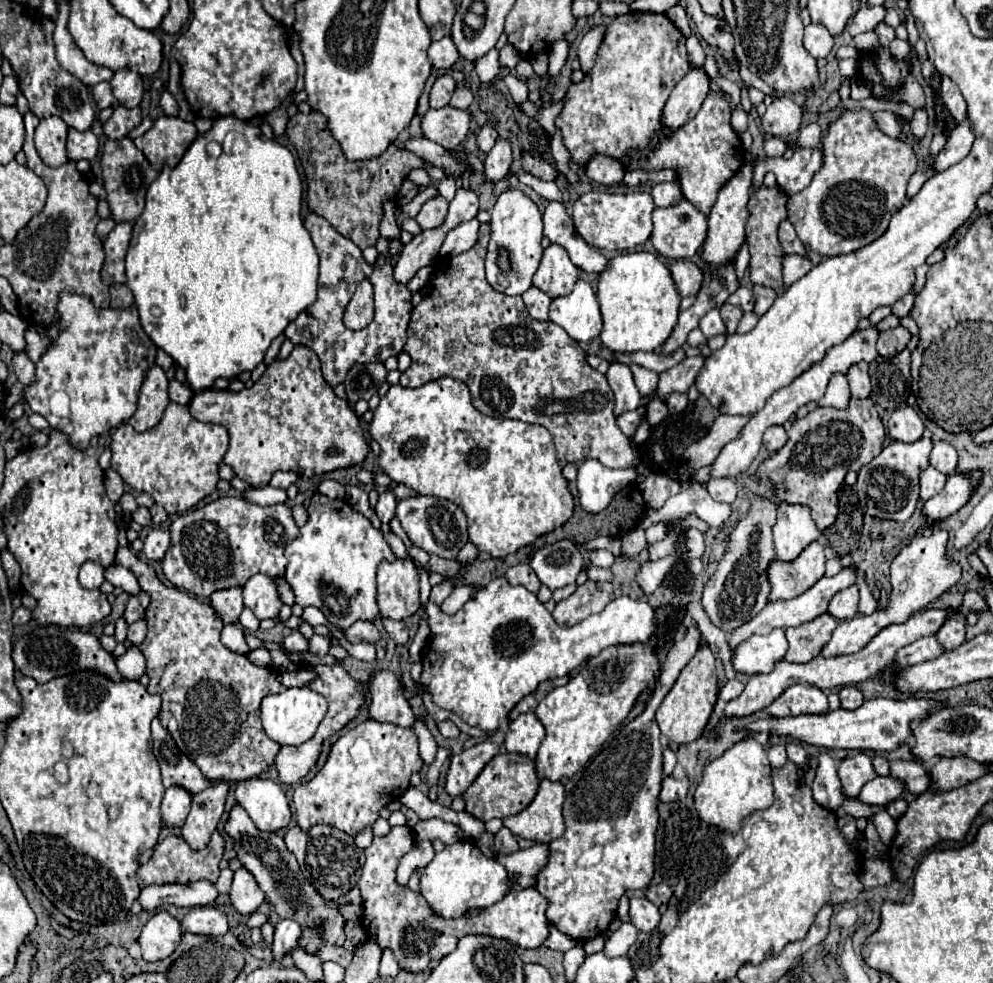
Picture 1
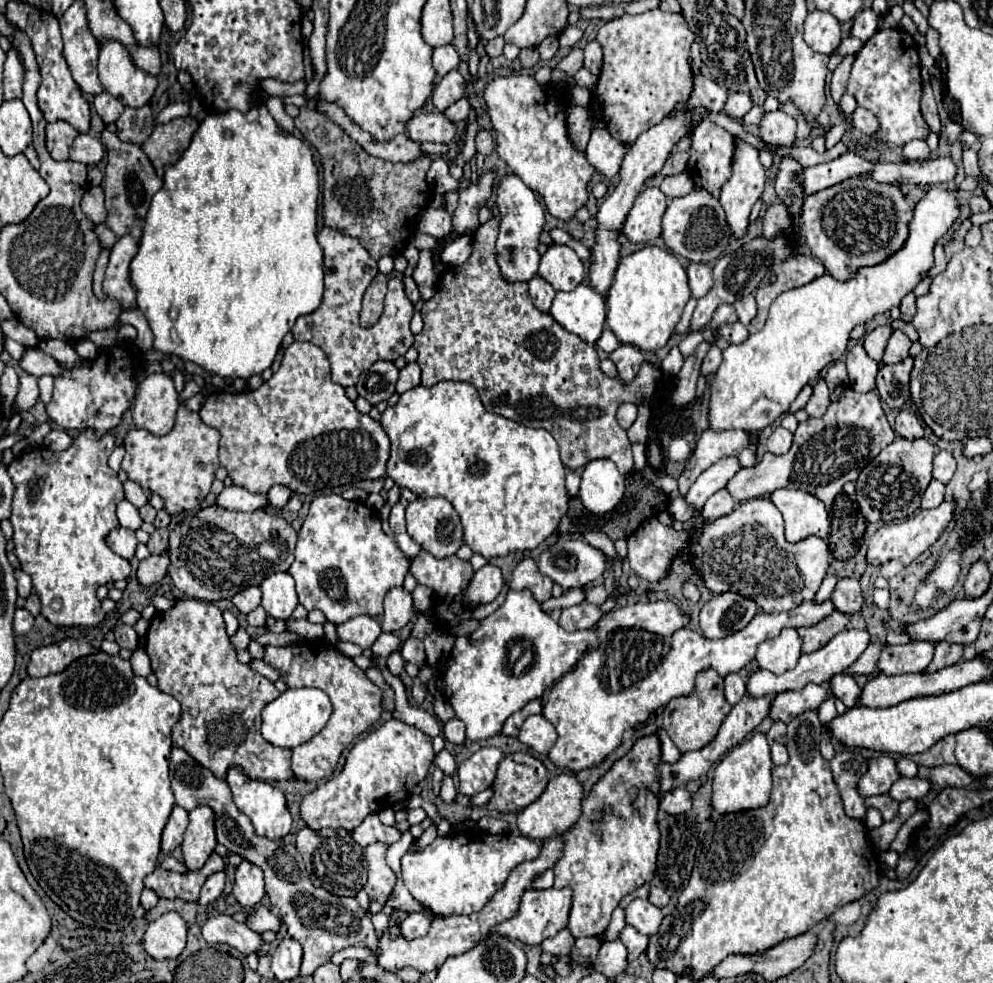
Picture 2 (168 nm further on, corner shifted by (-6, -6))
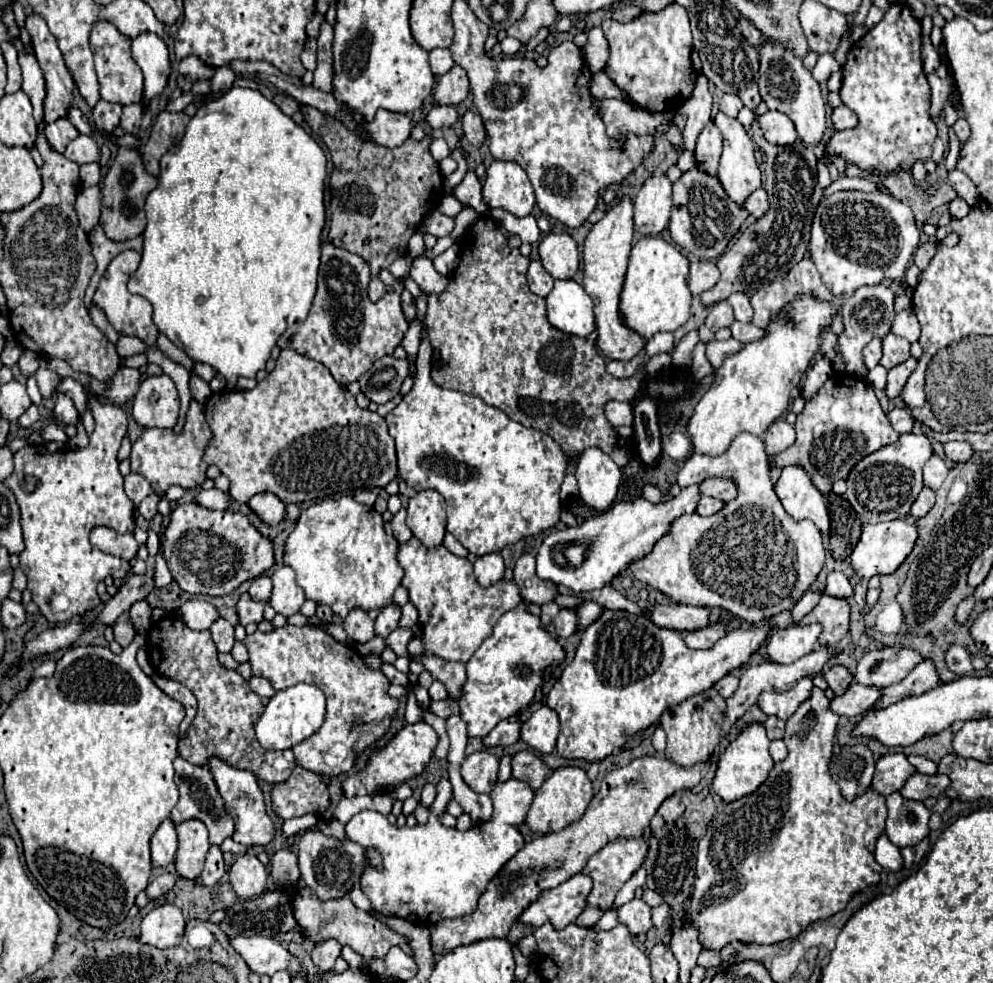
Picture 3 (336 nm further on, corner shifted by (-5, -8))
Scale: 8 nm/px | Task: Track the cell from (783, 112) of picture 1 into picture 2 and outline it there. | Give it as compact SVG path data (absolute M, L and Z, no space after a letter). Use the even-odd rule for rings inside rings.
M783 110L767 112L759 126L759 136L765 144L771 146L793 146L795 142L795 128L797 122Z

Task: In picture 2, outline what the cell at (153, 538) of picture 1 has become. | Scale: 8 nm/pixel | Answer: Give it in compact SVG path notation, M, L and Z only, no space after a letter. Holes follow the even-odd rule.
M165 552L159 556L149 556L149 558L141 560L141 564L137 568L137 582L141 586L159 584L167 574L167 566L169 566L169 556Z

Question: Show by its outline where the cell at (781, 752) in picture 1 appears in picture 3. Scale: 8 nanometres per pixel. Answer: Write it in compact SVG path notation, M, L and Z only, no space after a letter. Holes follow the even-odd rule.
M772 740L770 742L770 756L774 758L774 762L780 762L786 758L786 744L782 740Z

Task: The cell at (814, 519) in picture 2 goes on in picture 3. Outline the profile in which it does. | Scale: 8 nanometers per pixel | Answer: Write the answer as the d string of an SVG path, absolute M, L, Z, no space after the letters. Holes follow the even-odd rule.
M786 466L774 486L784 510L796 520L812 520L826 536L830 532L830 514L826 498L810 482L808 474L798 466Z

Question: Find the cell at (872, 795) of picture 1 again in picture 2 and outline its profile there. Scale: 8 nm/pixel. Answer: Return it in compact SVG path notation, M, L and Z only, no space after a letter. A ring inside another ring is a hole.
M899 778L891 786L889 796L895 796L895 800L899 800L899 802L903 802L907 798L921 800L927 796L929 790L931 790L931 782L927 778Z

